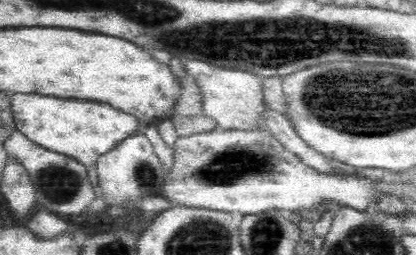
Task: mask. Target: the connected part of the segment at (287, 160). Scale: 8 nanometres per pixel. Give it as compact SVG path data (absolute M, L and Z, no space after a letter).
M218 128L206 133L179 136L173 150L172 165L165 171L164 181L153 195L190 207L210 207L248 215L266 209L299 211L319 206L324 201L334 201L338 205L367 209L376 189L372 180L360 182L353 175L338 173L322 176L316 173L292 153L286 152L265 129L240 131Z

